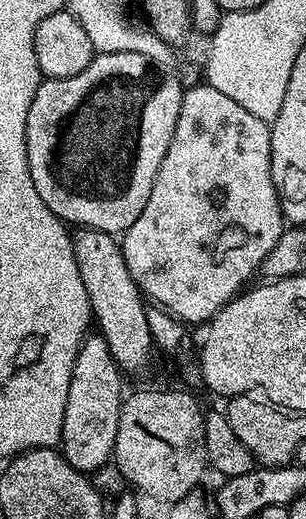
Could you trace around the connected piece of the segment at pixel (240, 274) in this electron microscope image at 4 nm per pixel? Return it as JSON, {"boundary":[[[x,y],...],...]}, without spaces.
{"boundary":[[[201,84],[192,88],[184,89],[183,99],[181,100],[181,112],[177,116],[177,128],[173,132],[173,140],[169,144],[169,152],[165,160],[161,160],[161,168],[157,172],[157,180],[153,180],[153,192],[149,192],[149,201],[145,208],[141,208],[141,216],[133,220],[133,224],[121,235],[121,245],[125,264],[133,276],[133,280],[139,285],[140,291],[152,303],[158,304],[163,309],[174,314],[180,322],[192,324],[200,322],[206,324],[215,317],[215,313],[221,307],[227,305],[236,294],[240,293],[252,281],[254,274],[260,273],[263,261],[271,252],[273,244],[283,234],[285,229],[285,219],[283,209],[279,203],[279,193],[273,184],[271,175],[271,128],[268,123],[263,122],[253,112],[245,112],[237,100],[231,100],[217,88],[208,84]]]}

